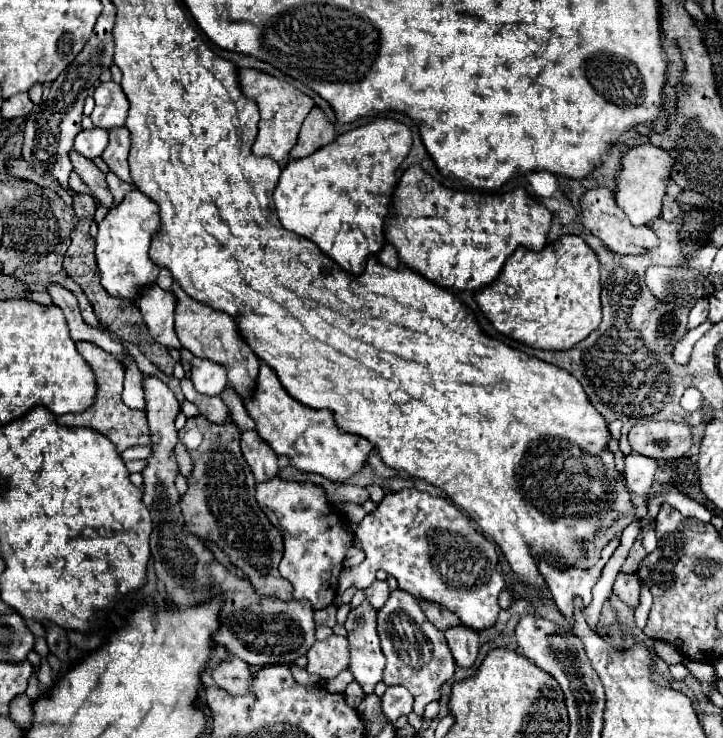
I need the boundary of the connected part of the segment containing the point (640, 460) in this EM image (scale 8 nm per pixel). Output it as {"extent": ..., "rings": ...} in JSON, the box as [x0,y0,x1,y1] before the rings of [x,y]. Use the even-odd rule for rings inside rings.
{"extent":[623,452,657,496],"rings":[[[631,452],[629,456],[625,456],[625,470],[623,470],[627,488],[631,488],[641,496],[647,496],[647,490],[653,484],[655,470],[657,470],[657,462],[653,458]]]}

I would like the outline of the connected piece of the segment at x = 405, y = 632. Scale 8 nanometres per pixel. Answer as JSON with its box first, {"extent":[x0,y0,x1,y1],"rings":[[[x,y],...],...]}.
{"extent":[377,590,455,716],"rings":[[[403,590],[391,592],[385,606],[377,612],[377,632],[381,650],[387,658],[383,682],[387,686],[405,686],[415,698],[415,714],[423,716],[425,706],[441,698],[441,686],[455,674],[455,660],[449,652],[445,634],[435,630],[419,602]]]}

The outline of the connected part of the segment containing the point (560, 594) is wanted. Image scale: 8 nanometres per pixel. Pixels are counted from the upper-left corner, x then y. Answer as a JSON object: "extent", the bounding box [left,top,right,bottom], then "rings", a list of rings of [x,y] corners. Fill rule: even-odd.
{"extent":[537,533,621,618],"rings":[[[621,533],[616,534],[614,539],[603,549],[601,558],[589,570],[579,570],[579,568],[567,568],[565,572],[555,570],[551,564],[547,564],[545,560],[537,558],[537,568],[541,572],[541,576],[545,578],[545,584],[555,600],[555,604],[559,606],[559,612],[565,618],[573,616],[573,598],[581,596],[583,602],[591,602],[591,588],[595,586],[595,582],[601,576],[601,570],[608,562],[611,555],[620,544]]]}

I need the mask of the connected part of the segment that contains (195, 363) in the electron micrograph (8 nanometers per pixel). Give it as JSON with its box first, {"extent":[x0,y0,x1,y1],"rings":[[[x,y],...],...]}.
{"extent":[191,358,227,396],"rings":[[[205,358],[191,360],[191,382],[199,394],[219,396],[227,384],[223,366],[209,362]]]}

